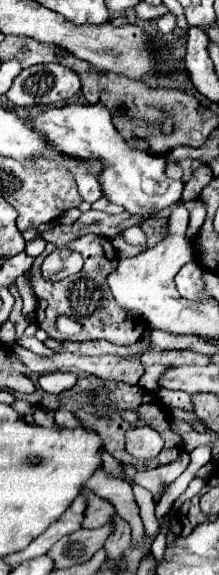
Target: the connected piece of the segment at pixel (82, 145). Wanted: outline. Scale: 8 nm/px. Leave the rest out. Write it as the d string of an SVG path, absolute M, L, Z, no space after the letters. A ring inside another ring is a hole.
M65 104L61 108L49 108L47 112L39 114L31 122L53 148L67 156L77 156L85 160L101 158L103 160L103 172L101 172L101 184L103 192L109 200L115 204L121 204L129 212L141 212L149 216L155 210L167 208L173 202L181 198L183 182L175 182L165 176L165 158L155 154L145 154L139 150L131 150L115 130L111 122L111 114L97 104Z

